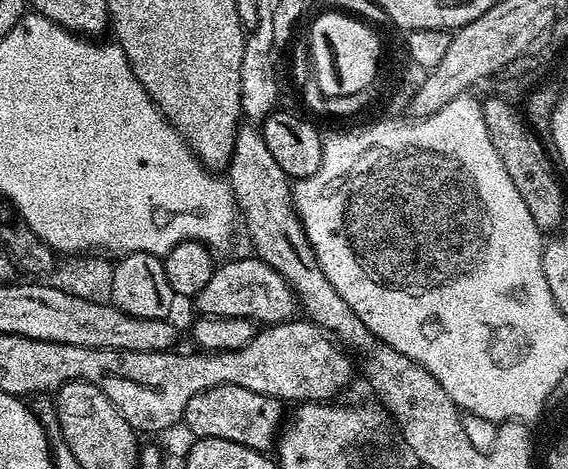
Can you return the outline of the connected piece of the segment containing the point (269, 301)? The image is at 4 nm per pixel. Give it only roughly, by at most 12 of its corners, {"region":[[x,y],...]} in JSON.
{"region":[[256,257],[214,266],[198,316],[288,323],[299,307]]}

